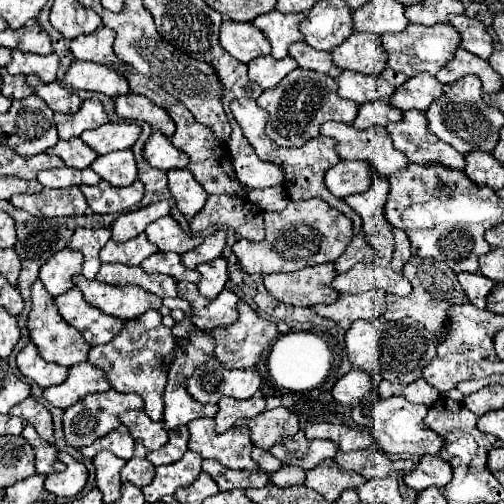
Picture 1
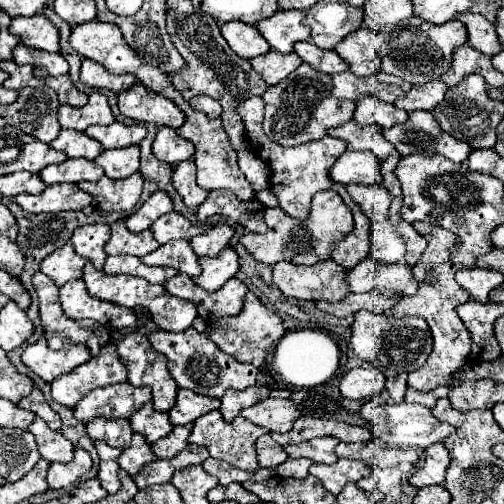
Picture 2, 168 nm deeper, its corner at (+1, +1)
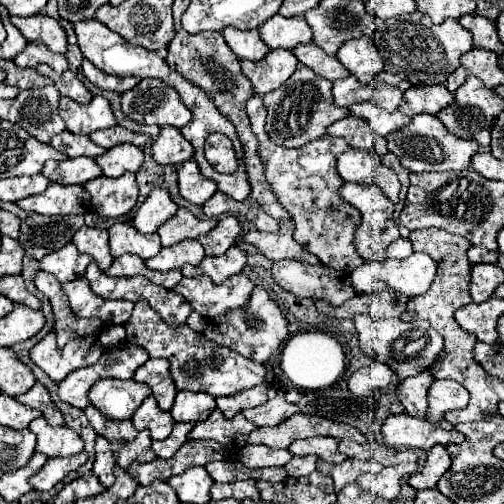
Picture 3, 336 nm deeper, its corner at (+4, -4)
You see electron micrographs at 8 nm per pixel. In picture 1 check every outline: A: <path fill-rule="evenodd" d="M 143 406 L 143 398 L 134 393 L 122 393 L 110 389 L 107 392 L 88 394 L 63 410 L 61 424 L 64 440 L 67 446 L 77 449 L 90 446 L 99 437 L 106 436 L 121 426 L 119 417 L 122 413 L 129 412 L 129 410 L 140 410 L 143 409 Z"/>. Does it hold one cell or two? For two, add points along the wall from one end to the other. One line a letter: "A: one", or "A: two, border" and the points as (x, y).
A: one

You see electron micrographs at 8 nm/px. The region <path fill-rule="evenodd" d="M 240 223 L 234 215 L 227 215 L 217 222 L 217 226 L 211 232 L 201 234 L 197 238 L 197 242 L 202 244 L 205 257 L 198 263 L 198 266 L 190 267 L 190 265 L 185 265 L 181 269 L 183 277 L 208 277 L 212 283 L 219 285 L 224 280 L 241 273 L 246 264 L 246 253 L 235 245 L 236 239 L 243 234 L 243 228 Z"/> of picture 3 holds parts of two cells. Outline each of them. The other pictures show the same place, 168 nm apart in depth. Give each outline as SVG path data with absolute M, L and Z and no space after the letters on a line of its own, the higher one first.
M227 215L217 222L217 226L206 234L201 234L197 242L202 244L205 256L222 256L235 245L235 241L243 234L243 228L234 215Z
M234 245L222 256L205 256L198 266L185 265L181 272L183 277L208 277L214 284L222 284L224 280L243 271L246 264L246 253Z

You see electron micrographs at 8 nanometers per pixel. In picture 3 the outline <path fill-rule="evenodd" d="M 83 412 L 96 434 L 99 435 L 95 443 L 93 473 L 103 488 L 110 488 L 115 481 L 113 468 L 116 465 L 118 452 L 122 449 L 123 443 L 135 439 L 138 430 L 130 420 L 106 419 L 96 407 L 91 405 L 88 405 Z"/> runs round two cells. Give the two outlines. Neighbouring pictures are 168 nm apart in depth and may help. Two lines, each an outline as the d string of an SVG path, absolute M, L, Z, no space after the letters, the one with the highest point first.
M88 405L83 412L96 434L106 438L108 442L130 442L138 435L138 430L130 420L108 420L96 407L91 407L91 405Z
M103 436L97 437L93 473L97 476L103 488L110 488L111 485L114 485L113 468L116 465L116 458L120 449L122 449L123 443L111 443L106 438L103 438Z

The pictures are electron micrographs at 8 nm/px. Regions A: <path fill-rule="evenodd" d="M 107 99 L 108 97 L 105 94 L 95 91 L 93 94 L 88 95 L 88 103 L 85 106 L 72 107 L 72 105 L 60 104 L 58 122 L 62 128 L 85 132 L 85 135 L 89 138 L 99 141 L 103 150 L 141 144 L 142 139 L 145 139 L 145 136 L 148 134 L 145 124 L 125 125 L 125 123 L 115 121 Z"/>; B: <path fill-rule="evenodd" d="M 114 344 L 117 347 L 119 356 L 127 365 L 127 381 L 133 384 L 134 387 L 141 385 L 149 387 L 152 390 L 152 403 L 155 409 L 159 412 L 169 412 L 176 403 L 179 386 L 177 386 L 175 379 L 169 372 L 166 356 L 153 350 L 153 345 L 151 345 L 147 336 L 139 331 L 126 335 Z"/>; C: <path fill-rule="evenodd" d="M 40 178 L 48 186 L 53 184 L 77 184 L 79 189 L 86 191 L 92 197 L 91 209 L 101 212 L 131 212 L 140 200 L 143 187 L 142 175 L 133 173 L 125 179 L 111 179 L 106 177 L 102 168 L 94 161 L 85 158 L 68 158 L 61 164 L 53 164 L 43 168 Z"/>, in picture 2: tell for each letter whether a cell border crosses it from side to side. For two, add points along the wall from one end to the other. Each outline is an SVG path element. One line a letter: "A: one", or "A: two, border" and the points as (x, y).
A: two, border (115, 121), (105, 125), (92, 124), (85, 131)
B: one
C: two, border (103, 173), (94, 181), (81, 180), (75, 183)

